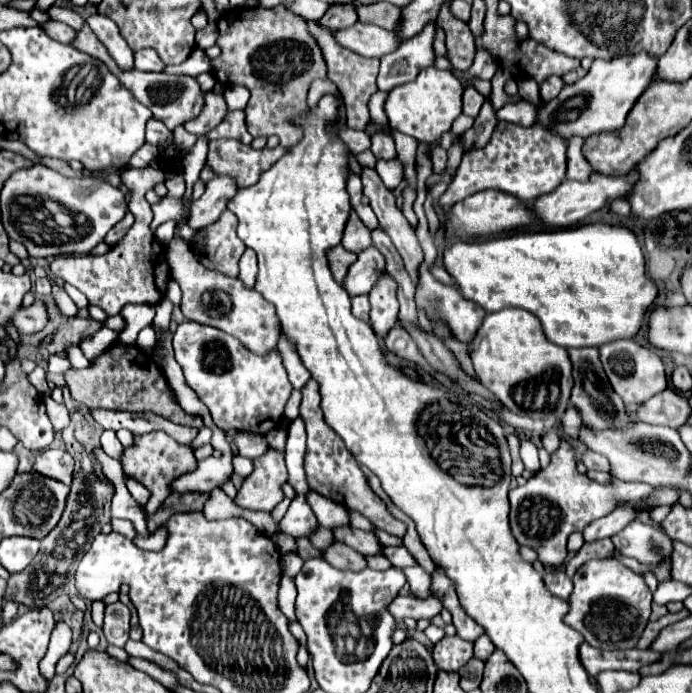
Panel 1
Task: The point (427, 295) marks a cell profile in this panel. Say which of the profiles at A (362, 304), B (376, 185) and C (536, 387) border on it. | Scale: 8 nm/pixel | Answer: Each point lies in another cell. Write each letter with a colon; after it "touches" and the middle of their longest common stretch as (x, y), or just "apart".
A: apart
B: touches (419, 275)
C: touches (477, 329)

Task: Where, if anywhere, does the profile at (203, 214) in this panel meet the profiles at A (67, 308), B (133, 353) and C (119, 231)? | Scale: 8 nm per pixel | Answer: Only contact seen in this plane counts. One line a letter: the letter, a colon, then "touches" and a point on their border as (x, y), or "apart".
A: apart
B: apart
C: apart

